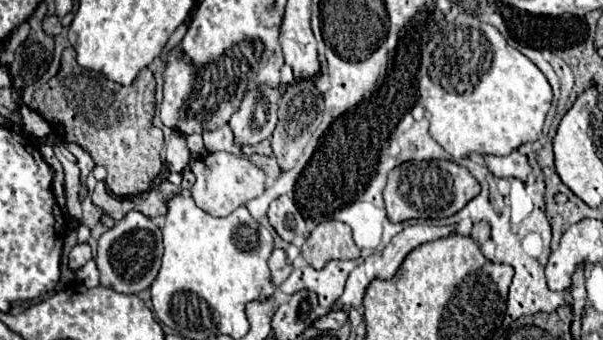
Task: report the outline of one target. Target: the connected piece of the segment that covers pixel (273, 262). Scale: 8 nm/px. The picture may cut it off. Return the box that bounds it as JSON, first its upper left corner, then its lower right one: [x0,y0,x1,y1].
[267,249,293,287]

